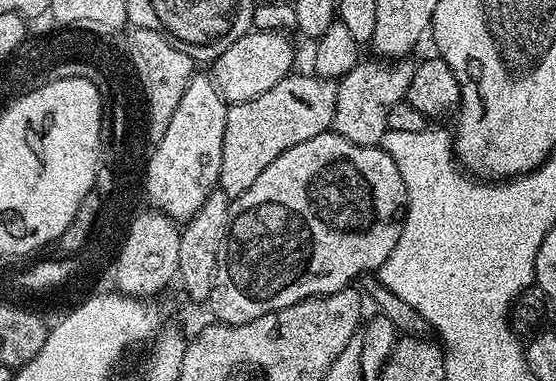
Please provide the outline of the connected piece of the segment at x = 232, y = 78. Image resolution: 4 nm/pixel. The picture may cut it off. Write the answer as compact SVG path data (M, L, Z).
M260 29L244 35L233 43L220 57L215 58L210 66L210 76L215 79L219 94L228 103L257 99L257 95L265 95L269 87L277 87L281 79L285 79L293 69L295 49L286 32Z

